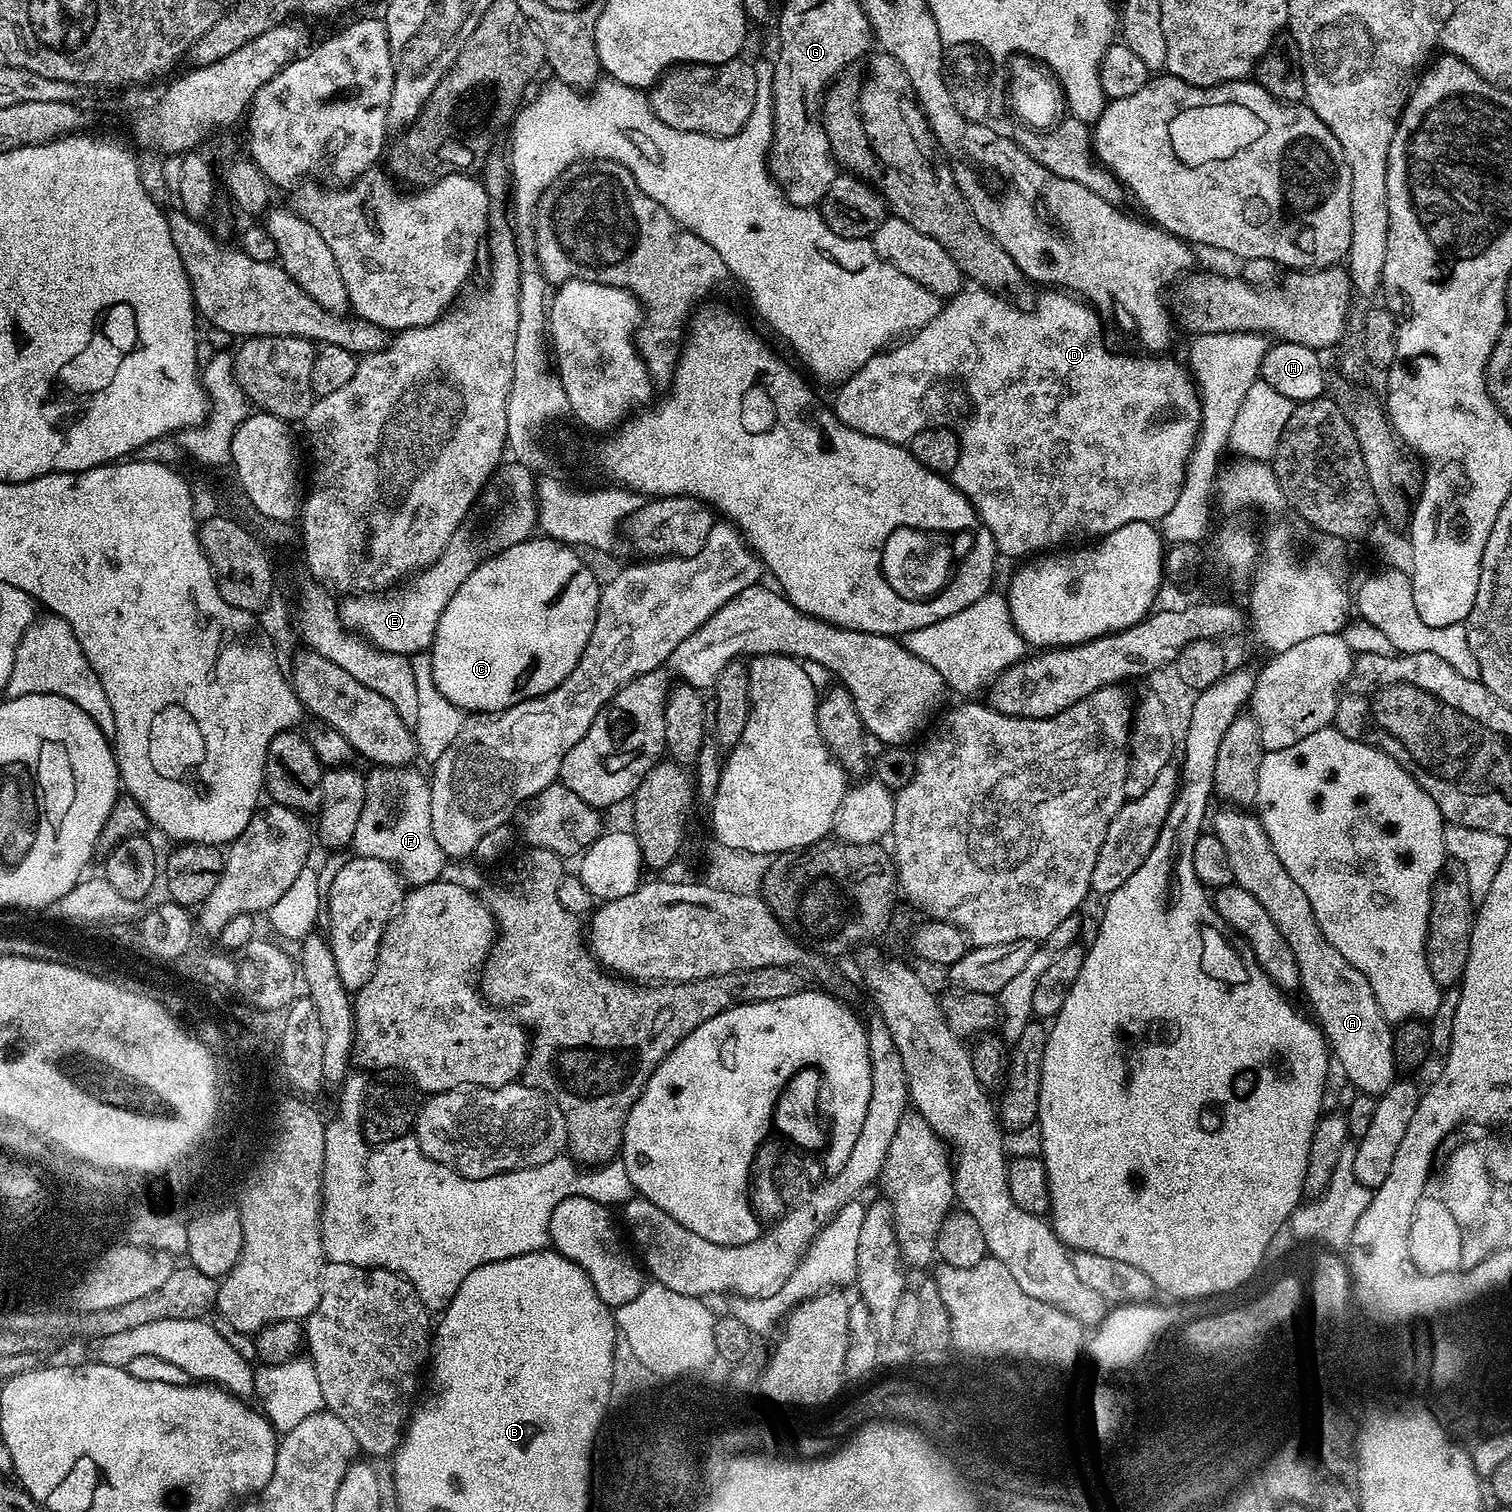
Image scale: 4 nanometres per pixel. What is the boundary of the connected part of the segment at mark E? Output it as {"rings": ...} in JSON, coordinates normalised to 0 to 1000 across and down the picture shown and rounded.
{"rings":[[[336,306],[333,308],[333,320],[339,323],[339,331],[331,337],[328,341],[328,347],[323,351],[321,354],[307,354],[302,353],[300,354],[299,358],[295,361],[294,366],[279,378],[276,378],[274,381],[269,384],[269,388],[263,388],[261,390],[257,390],[253,393],[236,393],[234,394],[228,394],[224,397],[224,404],[224,409],[228,416],[237,419],[241,423],[245,425],[252,431],[262,431],[263,433],[272,435],[273,431],[279,431],[286,428],[286,423],[290,417],[290,409],[292,409],[292,403],[295,403],[295,398],[300,396],[303,388],[311,382],[311,380],[317,372],[322,370],[323,368],[327,368],[333,362],[337,362],[341,360],[345,360],[346,357],[353,356],[355,351],[354,346],[354,317],[352,310],[347,308]]]}

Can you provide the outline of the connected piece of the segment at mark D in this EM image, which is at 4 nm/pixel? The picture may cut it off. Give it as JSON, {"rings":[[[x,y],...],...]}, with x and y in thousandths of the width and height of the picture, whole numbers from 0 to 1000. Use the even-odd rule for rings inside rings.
{"rings":[[[643,192],[646,193],[636,192],[635,195],[630,196],[622,203],[622,206],[618,210],[615,210],[615,213],[612,216],[605,218],[600,224],[596,224],[592,229],[588,229],[584,233],[581,233],[576,235],[575,237],[570,241],[567,246],[558,254],[552,257],[553,267],[552,267],[552,272],[553,277],[556,278],[560,282],[562,282],[565,284],[567,284],[570,287],[575,287],[581,291],[587,291],[589,294],[598,294],[604,290],[604,287],[607,287],[607,284],[612,284],[613,283],[628,283],[632,289],[635,290],[635,300],[634,300],[634,308],[631,308],[631,311],[628,313],[628,317],[631,322],[638,327],[640,331],[646,335],[646,341],[648,342],[649,347],[652,351],[655,351],[655,353],[659,359],[659,364],[662,368],[664,368],[677,368],[682,368],[683,366],[690,366],[691,364],[698,363],[699,361],[704,361],[706,357],[709,357],[711,354],[722,354],[720,356],[729,356],[733,352],[739,351],[742,348],[745,348],[745,345],[766,345],[771,341],[776,332],[779,332],[779,327],[782,324],[782,319],[784,313],[784,308],[786,304],[788,300],[788,296],[791,294],[791,290],[794,286],[794,261],[791,259],[791,252],[789,251],[788,246],[782,240],[780,241],[778,238],[774,238],[772,234],[753,234],[754,235],[743,235],[741,233],[735,233],[733,228],[730,226],[730,217],[729,210],[722,201],[716,198],[712,197],[711,195],[707,194],[704,192],[690,192],[688,196],[685,198],[685,204],[683,206],[677,206],[675,204],[671,204],[669,201],[669,198],[665,197],[663,195],[653,192]]]}

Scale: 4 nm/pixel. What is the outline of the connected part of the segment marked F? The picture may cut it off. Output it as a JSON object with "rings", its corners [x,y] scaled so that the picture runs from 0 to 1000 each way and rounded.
{"rings":[[[249,509],[247,513],[243,514],[242,518],[243,519],[243,529],[241,532],[241,536],[242,538],[242,548],[243,545],[243,550],[246,553],[249,553],[249,561],[247,561],[247,565],[256,571],[259,571],[265,580],[271,585],[274,586],[276,585],[286,585],[288,582],[292,581],[294,579],[294,571],[295,571],[295,567],[292,562],[290,560],[290,557],[287,557],[287,546],[284,546],[284,516],[282,513],[280,513],[278,511],[270,511],[272,509]]]}

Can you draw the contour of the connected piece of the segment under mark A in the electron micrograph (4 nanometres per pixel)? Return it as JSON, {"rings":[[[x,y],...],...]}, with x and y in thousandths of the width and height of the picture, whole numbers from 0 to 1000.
{"rings":[[[810,533],[803,540],[800,542],[800,550],[811,562],[815,583],[821,589],[827,589],[827,591],[835,597],[837,604],[843,607],[843,612],[848,615],[851,626],[856,628],[860,653],[870,669],[870,674],[880,691],[883,703],[884,701],[886,703],[897,723],[913,726],[924,714],[925,704],[921,694],[921,678],[914,671],[909,655],[906,655],[906,649],[897,640],[893,639],[880,623],[877,623],[869,607],[869,602],[866,602],[866,594],[861,591],[861,586],[858,586],[858,583],[853,581],[851,573],[845,570],[845,565],[843,565],[843,560],[840,560],[840,554],[833,542],[827,536],[817,533]]]}

